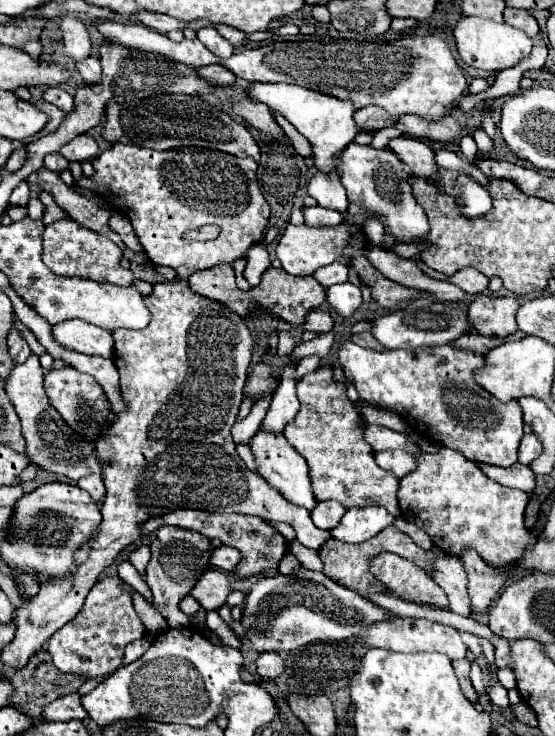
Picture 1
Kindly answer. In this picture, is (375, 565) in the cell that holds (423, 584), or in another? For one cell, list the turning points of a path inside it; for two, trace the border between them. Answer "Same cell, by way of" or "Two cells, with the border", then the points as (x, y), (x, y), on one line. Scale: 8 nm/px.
Same cell, by way of (422, 582), (385, 556)

